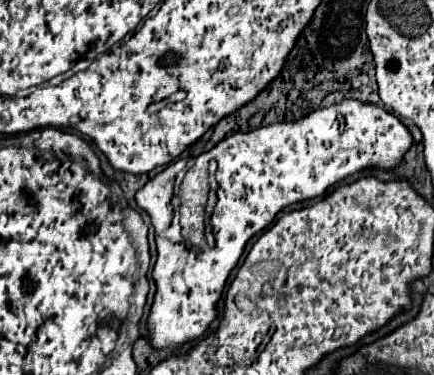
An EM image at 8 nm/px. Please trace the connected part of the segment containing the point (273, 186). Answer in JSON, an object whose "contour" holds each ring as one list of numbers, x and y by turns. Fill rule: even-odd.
{"contour":[[343,99,337,105,317,109,293,123,273,123,257,131,235,133,223,139,213,147,215,159,219,161,217,209,211,215,215,235,213,249,205,249,209,247,205,227,203,237,183,237,183,245,159,237,159,233,171,225,173,207,169,205,175,175,181,169,179,163,167,165,135,195,137,205,149,213,157,231,157,263,153,267,157,291,147,317,149,345,153,349,181,347,205,335,209,325,217,319,217,303,223,295,225,281,235,269,247,241,263,231,281,209,313,197,323,197,329,187,359,171,393,171,401,165,411,145,413,135,395,115,355,99],[341,119,345,121,343,127]]}

